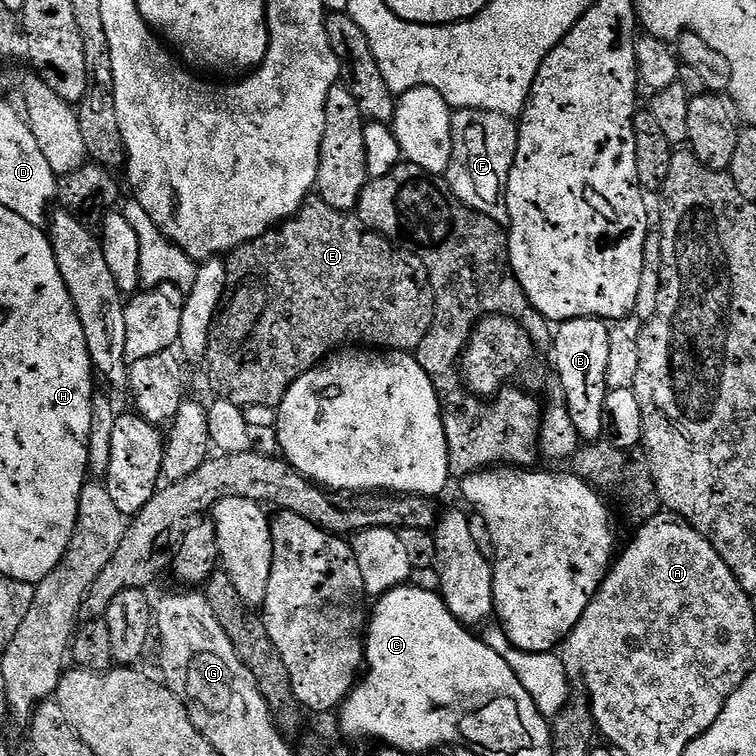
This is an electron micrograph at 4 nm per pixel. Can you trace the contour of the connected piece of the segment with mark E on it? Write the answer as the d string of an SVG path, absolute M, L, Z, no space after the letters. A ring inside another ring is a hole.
M316 198L305 203L304 207L289 219L283 226L269 231L256 240L249 240L247 244L233 248L227 257L228 286L220 302L220 311L212 320L212 329L208 339L208 384L217 392L216 396L226 403L234 403L243 410L249 408L275 409L284 401L288 388L302 374L306 374L317 366L323 365L329 356L345 346L363 346L368 350L391 350L394 352L411 353L423 342L429 332L433 331L438 297L434 291L433 281L428 281L428 272L417 253L404 246L397 246L387 236L371 231L353 218L349 213L339 212L329 206L326 201Z

